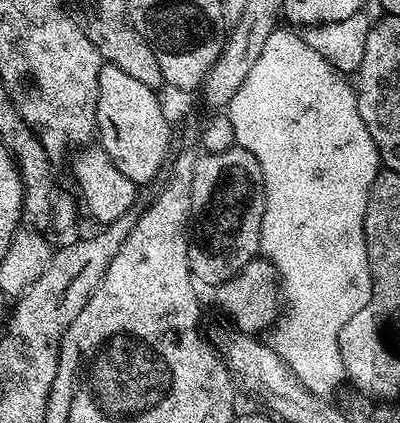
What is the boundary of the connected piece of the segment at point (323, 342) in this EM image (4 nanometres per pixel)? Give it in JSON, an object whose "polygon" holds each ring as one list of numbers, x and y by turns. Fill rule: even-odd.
{"polygon":[[277,27,272,30,271,35,266,39,266,47,262,47,262,55,258,55,258,63,254,63,254,67,250,67,250,75,246,75,242,87,238,87,234,99,230,99,230,103,226,106,226,116,234,127,236,145,239,148,250,151,250,155,254,155,254,159,261,162,265,160,266,155,264,153,268,153,264,187,264,214,260,228,260,249,272,268,276,270,278,288,282,294,282,312,271,326,270,332,267,334,269,337,266,338,266,344,285,361,286,366,304,387,308,388,314,395,328,399,333,396,331,393,339,387,340,380,343,382,346,377,338,347,339,331,353,318,355,312,362,311,370,303,372,268,368,262,368,248,364,238,364,216,368,206,368,190,372,188,372,177,368,175,375,174,381,168,382,162,376,144,370,137,370,131,366,131,366,123,362,123,362,115,358,111,358,103,356,102,356,90,350,84,349,78,345,74,339,73,330,63,326,63,326,59,322,59,322,55,318,55,318,51,314,51,314,47,310,47,304,42,303,36,299,32,293,31,291,28,288,29],[280,220,289,221,289,225,284,225,279,229,276,224]]}

